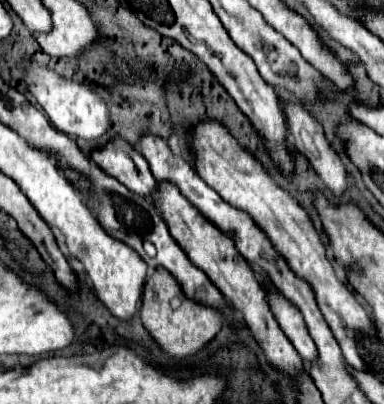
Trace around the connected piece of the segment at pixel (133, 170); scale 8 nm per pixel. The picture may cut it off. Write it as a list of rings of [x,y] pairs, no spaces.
[[[121,136],[103,144],[99,150],[93,150],[91,158],[103,172],[117,178],[121,184],[127,184],[131,192],[145,198],[155,194],[157,180],[151,176],[147,160]]]

